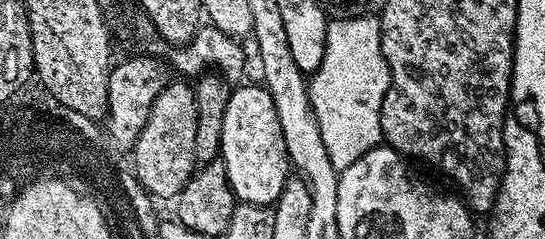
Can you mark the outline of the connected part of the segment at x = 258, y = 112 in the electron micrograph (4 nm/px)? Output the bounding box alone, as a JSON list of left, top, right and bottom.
[220,84,292,206]

